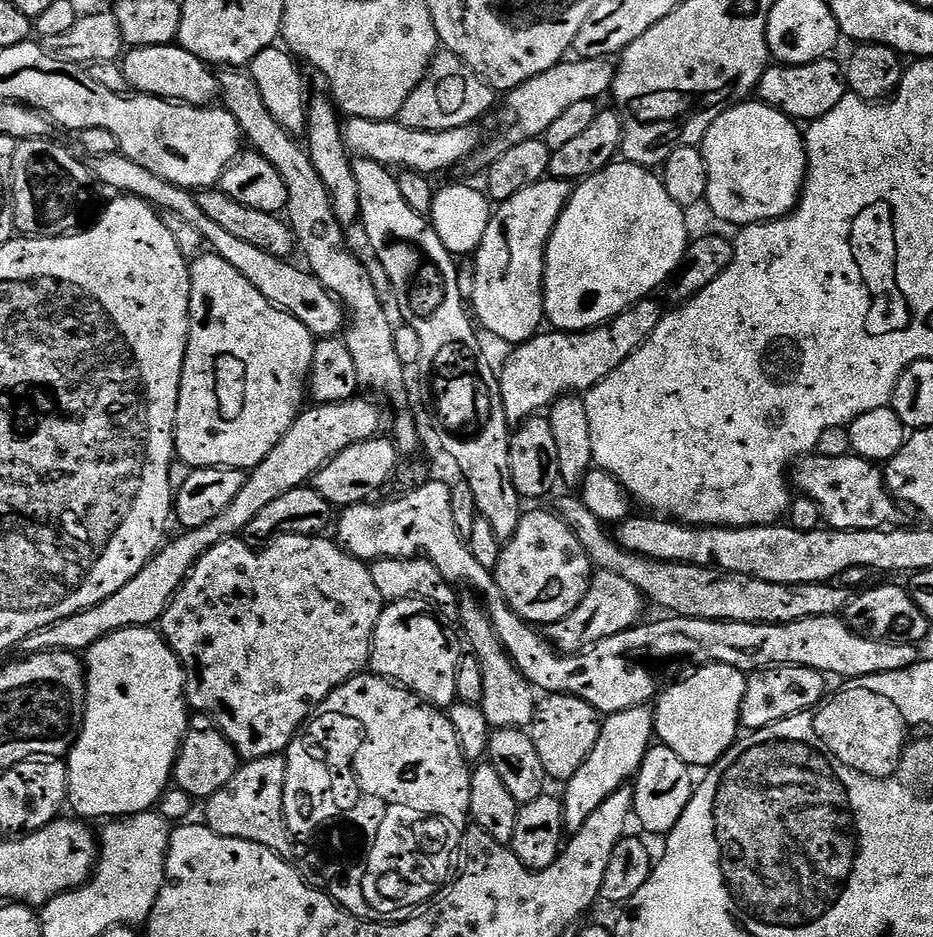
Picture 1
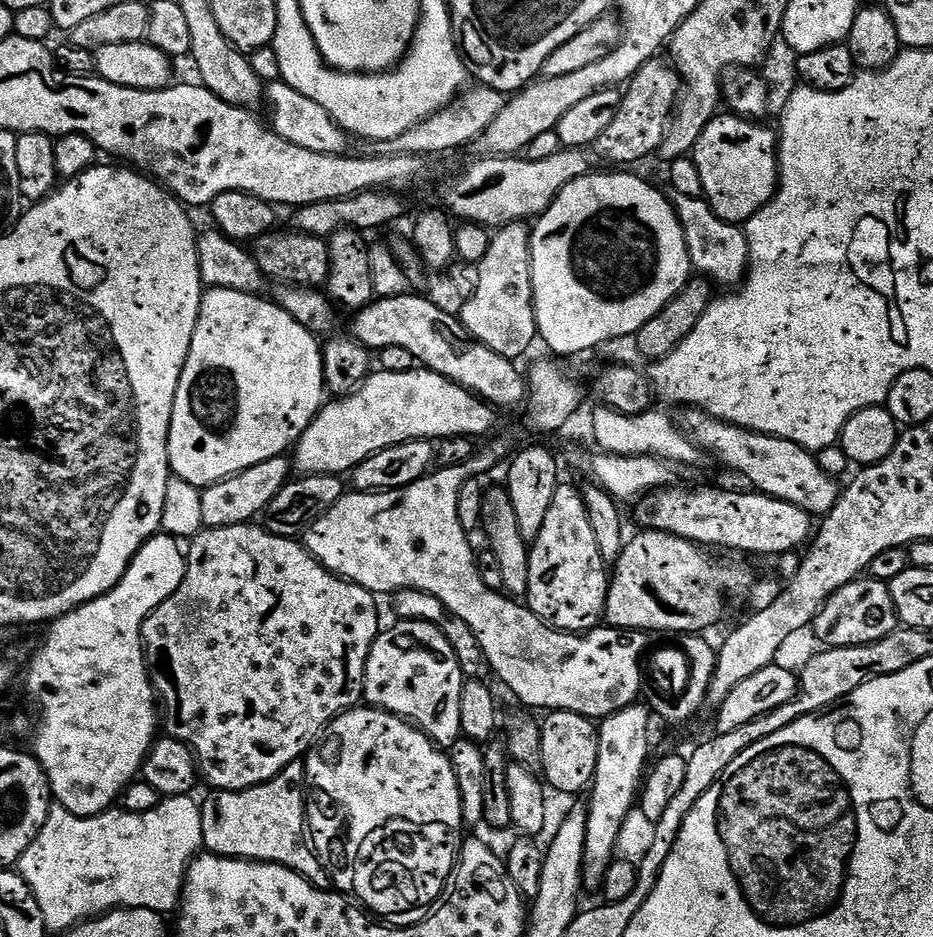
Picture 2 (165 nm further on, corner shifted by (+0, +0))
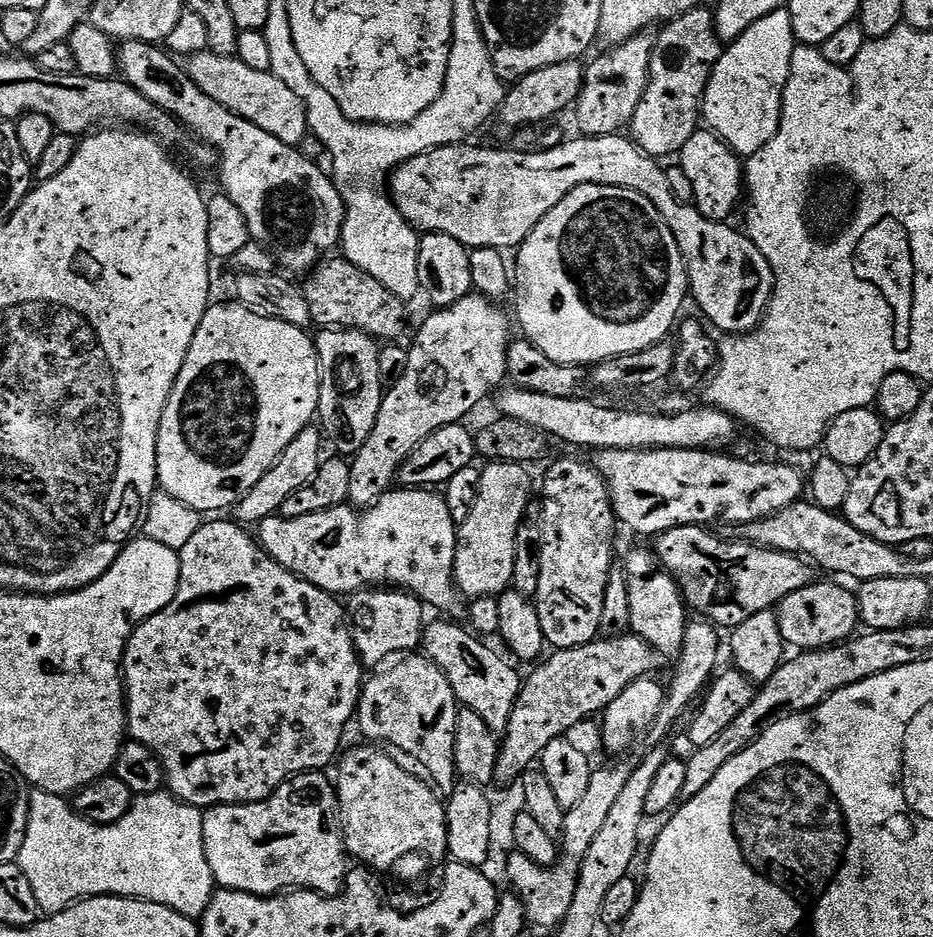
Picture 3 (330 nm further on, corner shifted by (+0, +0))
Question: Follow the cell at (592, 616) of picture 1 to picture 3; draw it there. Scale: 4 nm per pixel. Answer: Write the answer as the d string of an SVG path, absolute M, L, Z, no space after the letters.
M687 524L655 537L654 551L683 589L687 607L721 629L737 628L754 614L773 611L794 590L802 590L813 579L813 569L799 556L720 536L699 524Z

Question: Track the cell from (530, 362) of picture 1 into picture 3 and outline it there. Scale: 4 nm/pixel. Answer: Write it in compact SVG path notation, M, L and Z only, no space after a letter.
M401 487L400 492L396 491L390 490L375 504L367 505L361 511L364 512L361 516L356 516L357 509L352 506L306 514L306 518L288 520L279 514L271 516L258 526L258 543L271 560L276 560L295 576L318 586L323 592L332 593L337 598L359 592L365 586L387 586L411 592L429 609L452 608L456 600L458 601L456 585L452 578L458 525L454 518L450 518L450 510L446 510L446 502L439 491L406 487Z

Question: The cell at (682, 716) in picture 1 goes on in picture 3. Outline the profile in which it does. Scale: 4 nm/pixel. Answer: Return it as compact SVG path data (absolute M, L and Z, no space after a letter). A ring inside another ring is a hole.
M655 551L632 552L622 561L624 577L628 579L630 592L631 631L654 646L665 658L679 657L684 641L684 632L690 619L682 599L682 589L676 583ZM685 612L685 613L684 613ZM672 656L672 657L671 657Z

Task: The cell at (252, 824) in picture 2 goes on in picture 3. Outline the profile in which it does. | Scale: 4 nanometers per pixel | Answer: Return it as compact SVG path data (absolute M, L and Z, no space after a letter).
M320 770L300 772L264 800L252 804L216 804L204 812L206 862L210 862L210 870L221 889L255 896L274 896L289 890L340 895L350 871L350 857L338 819L336 789L324 775Z

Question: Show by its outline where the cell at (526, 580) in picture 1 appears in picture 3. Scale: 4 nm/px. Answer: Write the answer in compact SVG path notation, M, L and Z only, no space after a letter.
M556 460L544 476L544 500L542 499L542 574L538 578L538 590L534 603L538 610L538 622L542 622L542 634L553 649L577 648L590 644L600 636L602 602L606 594L606 582L614 566L612 543L616 540L618 521L612 509L606 482L591 463L580 460Z

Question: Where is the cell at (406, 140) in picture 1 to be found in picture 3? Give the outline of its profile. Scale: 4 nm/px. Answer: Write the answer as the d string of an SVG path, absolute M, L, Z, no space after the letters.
M209 51L187 57L186 71L203 92L214 98L214 102L254 122L254 126L262 126L266 134L274 134L274 138L293 146L303 145L304 136L309 135L304 100L271 71L252 69L236 56L219 56Z

